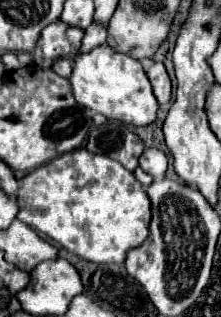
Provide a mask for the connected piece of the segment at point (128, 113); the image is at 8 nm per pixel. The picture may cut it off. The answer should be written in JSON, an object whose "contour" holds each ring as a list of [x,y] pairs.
{"contour":[[[98,45],[88,53],[78,53],[72,61],[72,75],[68,77],[76,101],[108,119],[124,121],[136,127],[148,125],[156,119],[158,101],[154,101],[152,85],[142,69],[142,63],[116,53],[110,45]]]}

